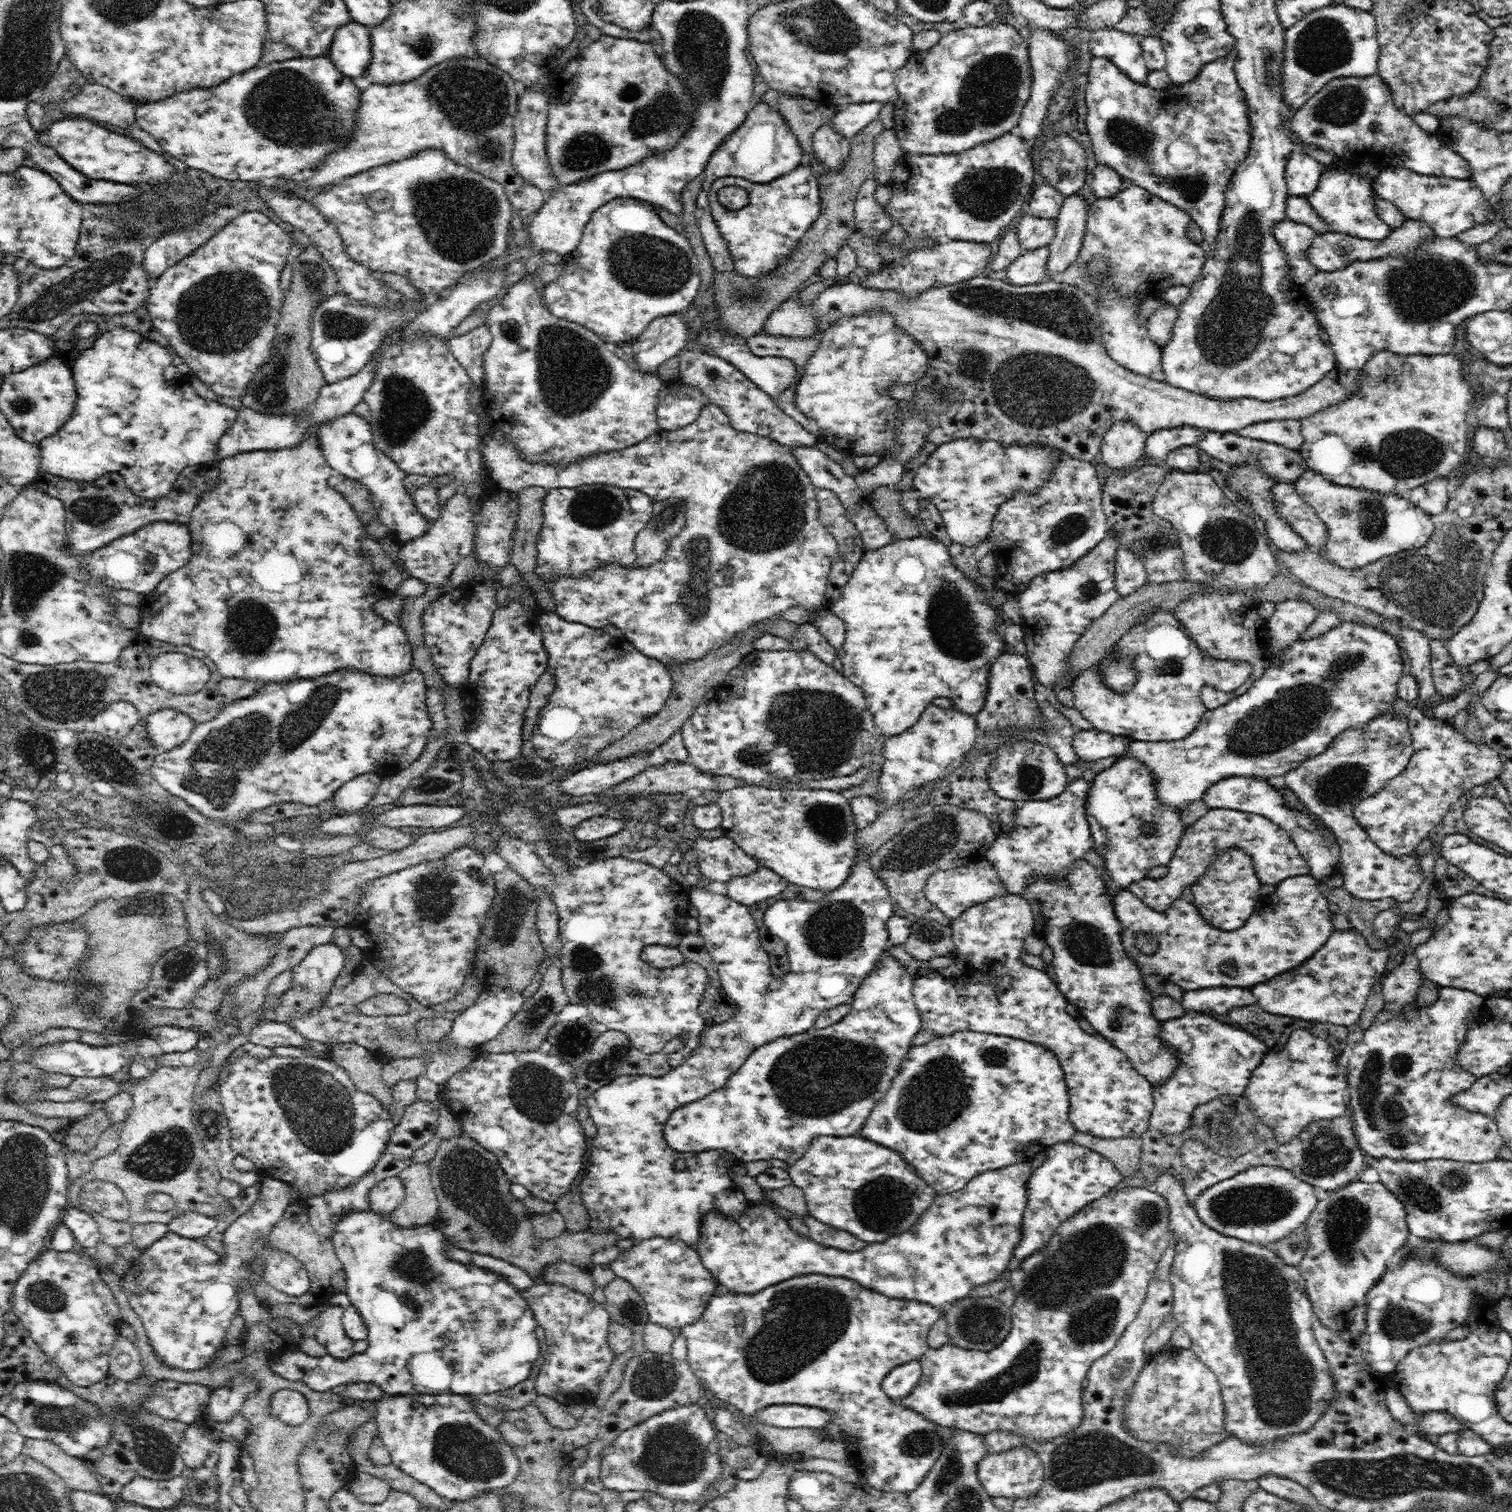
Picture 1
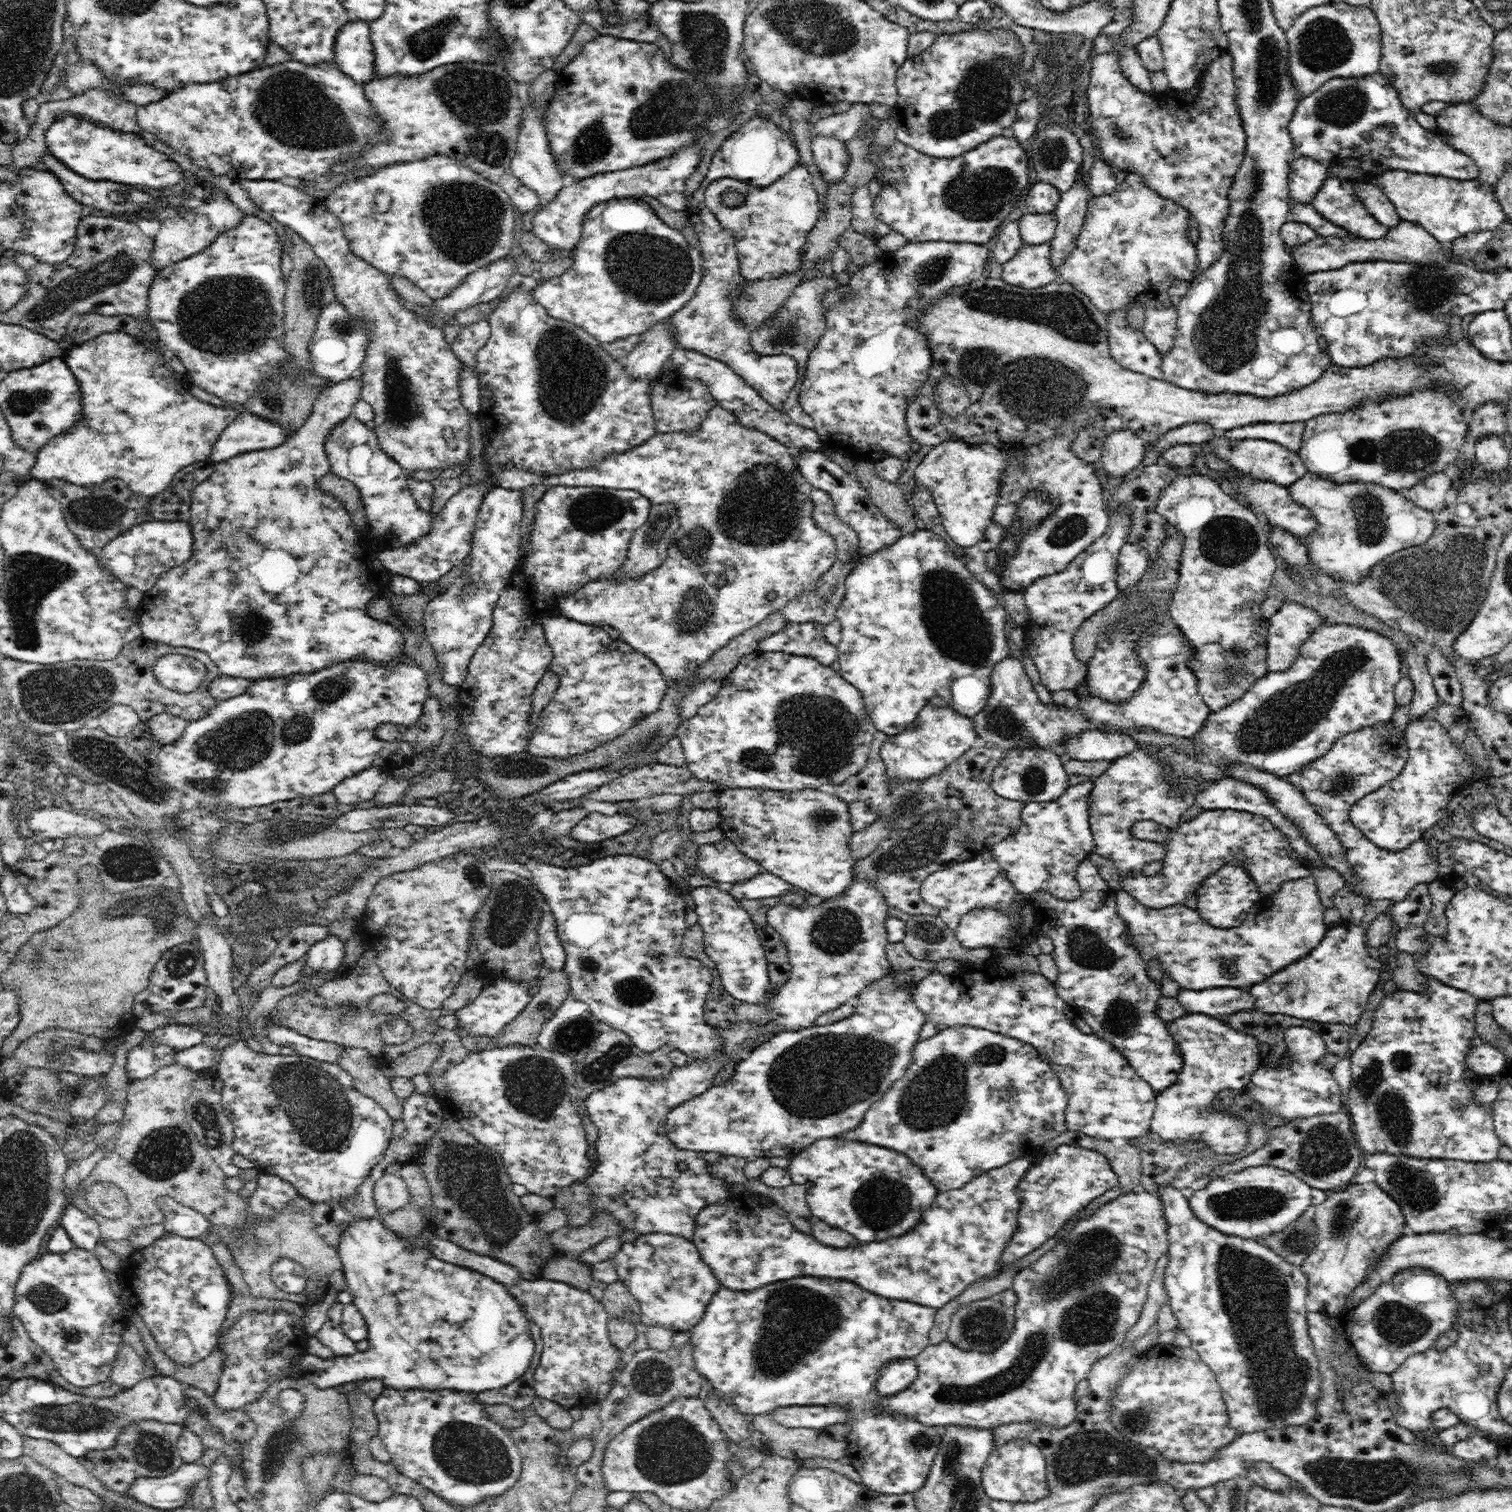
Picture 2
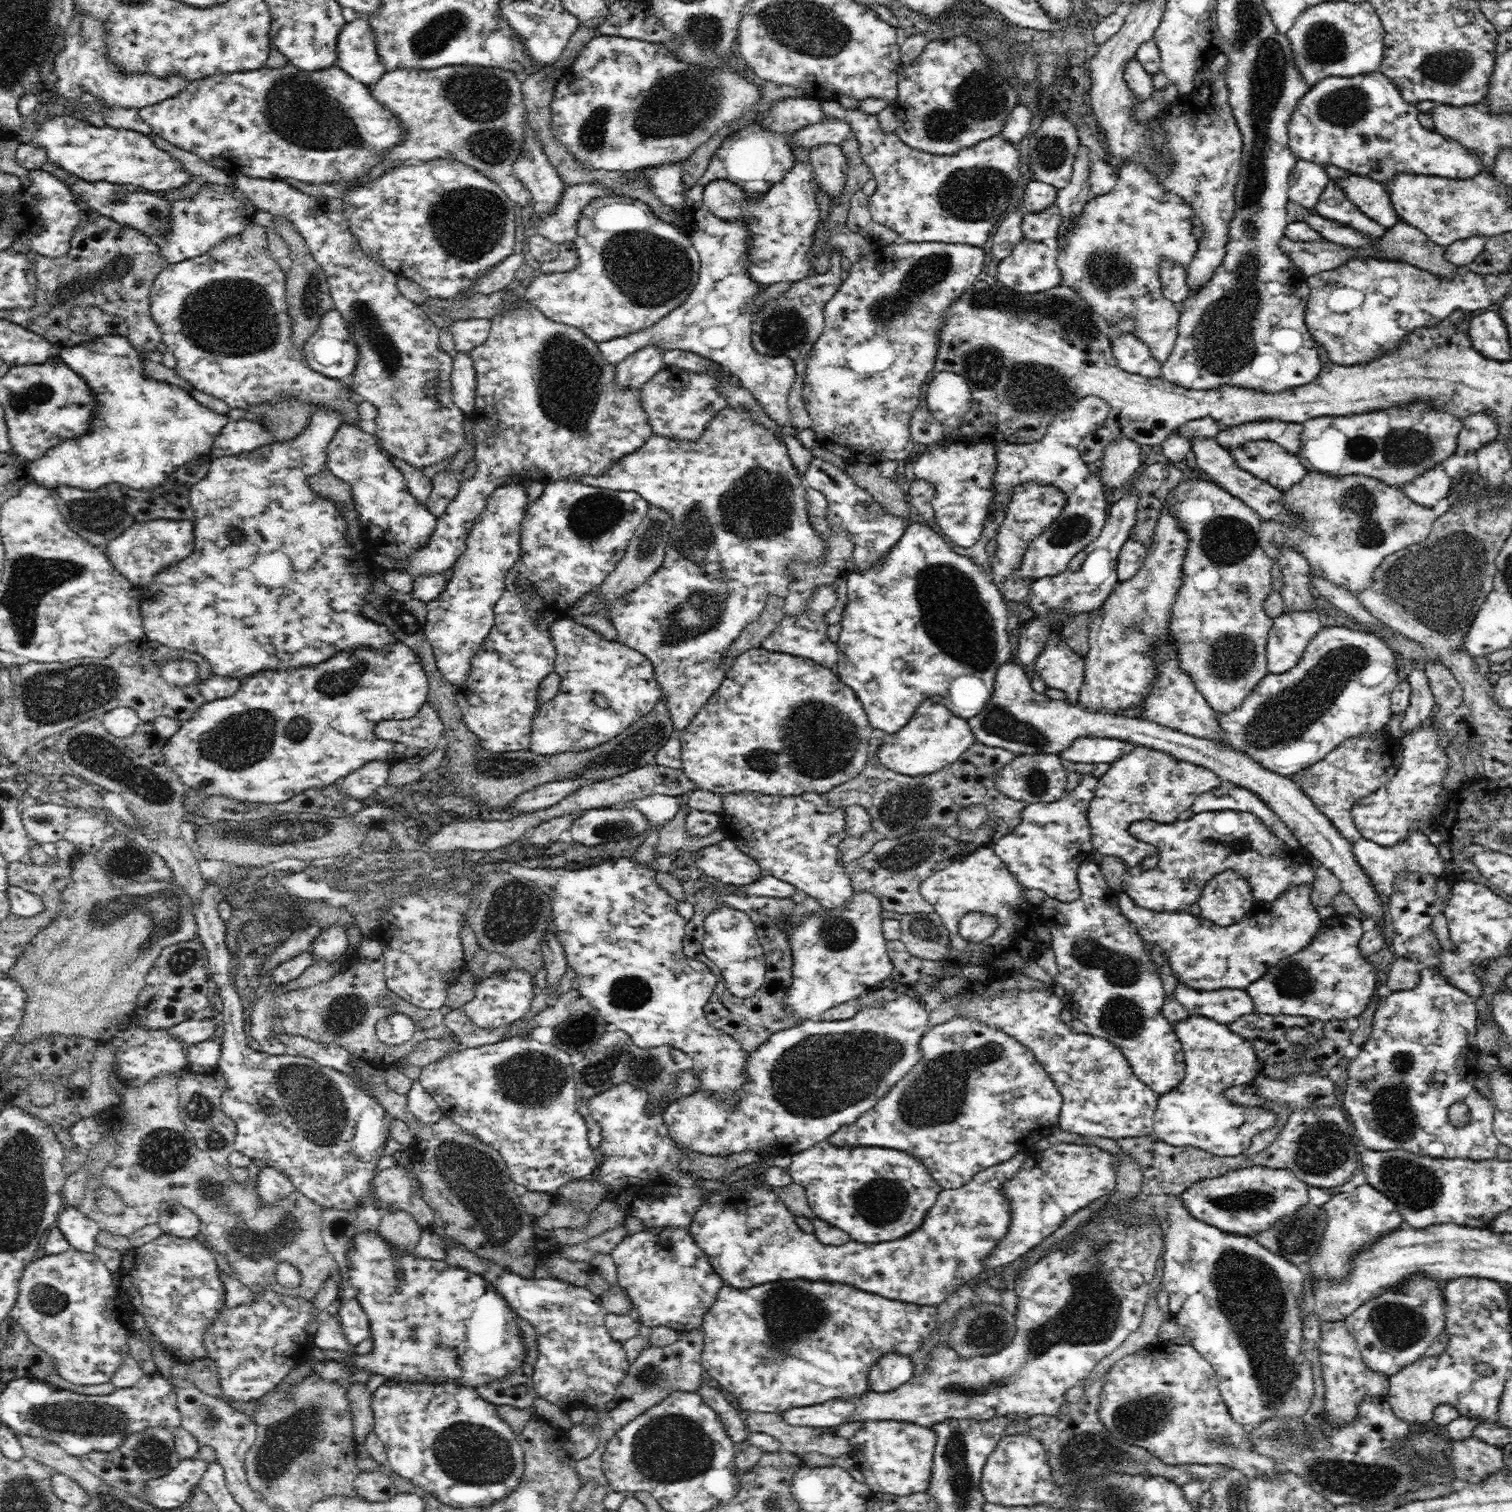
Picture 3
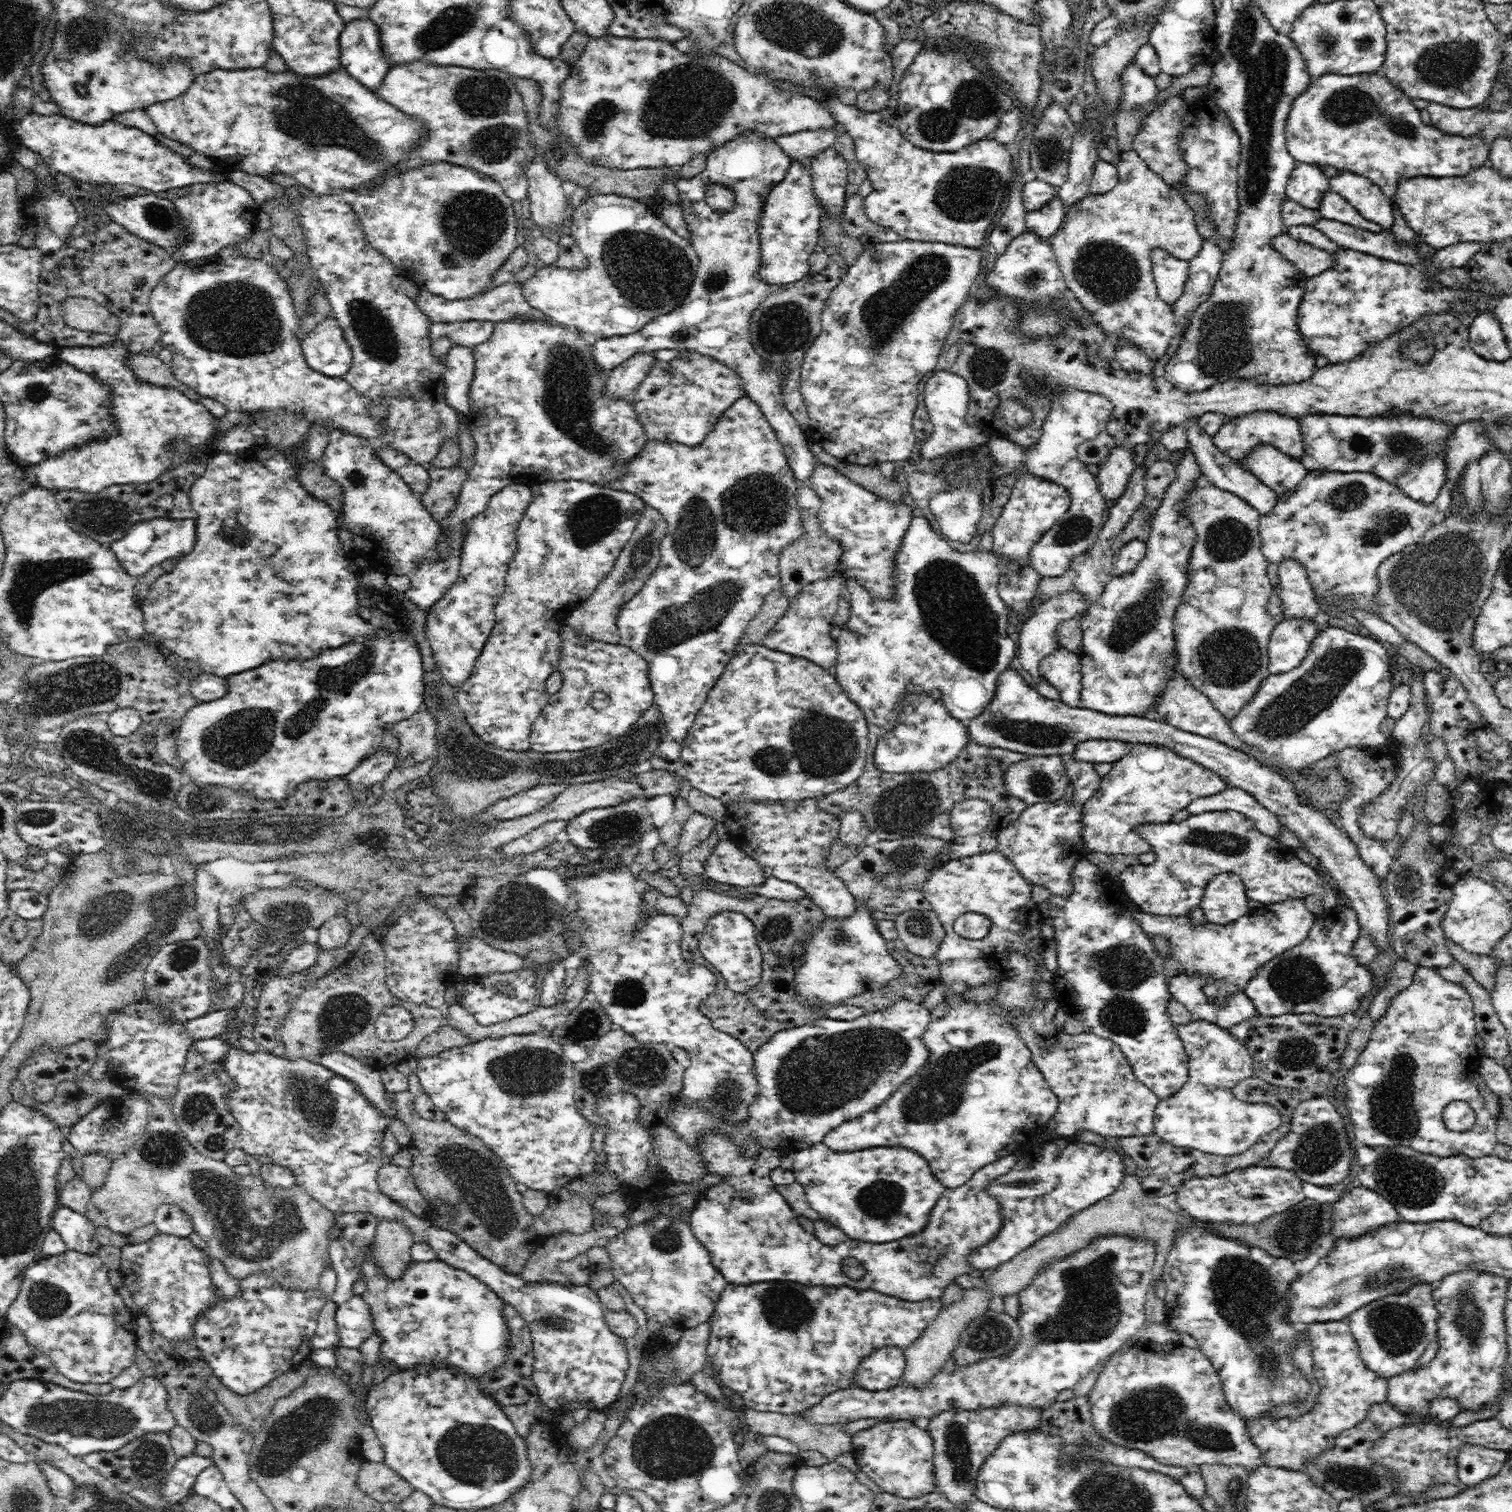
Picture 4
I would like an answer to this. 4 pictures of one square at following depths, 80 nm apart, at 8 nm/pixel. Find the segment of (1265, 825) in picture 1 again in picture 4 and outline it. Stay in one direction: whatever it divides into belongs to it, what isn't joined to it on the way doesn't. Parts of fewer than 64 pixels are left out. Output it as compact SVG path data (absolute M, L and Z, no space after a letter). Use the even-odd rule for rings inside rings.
M1235 811L1190 815L1181 822L1171 820L1167 823L1144 823L1138 825L1135 831L1151 844L1151 850L1156 853L1156 860L1149 865L1140 862L1129 865L1119 876L1119 884L1123 886L1130 900L1144 912L1164 916L1187 915L1202 902L1208 882L1224 871L1235 873L1242 880L1248 900L1256 900L1264 905L1296 897L1304 899L1310 895L1318 896L1324 909L1331 909L1337 905L1336 891L1324 887L1322 876L1314 867L1301 865L1294 848L1284 846L1276 839L1262 834L1250 819Z

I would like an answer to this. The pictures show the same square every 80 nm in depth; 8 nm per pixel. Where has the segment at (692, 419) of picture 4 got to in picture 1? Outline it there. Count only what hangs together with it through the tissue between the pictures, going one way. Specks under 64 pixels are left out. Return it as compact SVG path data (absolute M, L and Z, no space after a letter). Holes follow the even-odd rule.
M680 377L663 382L656 406L658 428L671 431L692 424L700 416L704 404L710 404L704 394L697 388L688 386Z

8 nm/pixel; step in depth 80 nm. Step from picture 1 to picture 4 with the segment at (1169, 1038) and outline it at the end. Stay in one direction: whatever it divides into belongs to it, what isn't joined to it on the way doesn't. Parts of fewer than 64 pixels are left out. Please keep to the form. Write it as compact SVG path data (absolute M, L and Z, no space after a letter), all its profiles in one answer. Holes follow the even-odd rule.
M1206 1020L1190 1021L1176 1026L1189 1060L1189 1077L1171 1097L1163 1098L1155 1110L1153 1132L1162 1140L1177 1147L1190 1147L1205 1153L1232 1156L1248 1150L1256 1141L1270 1134L1281 1125L1280 1111L1265 1103L1242 1102L1234 1096L1232 1089L1240 1081L1254 1075L1252 1057L1244 1044L1224 1027Z

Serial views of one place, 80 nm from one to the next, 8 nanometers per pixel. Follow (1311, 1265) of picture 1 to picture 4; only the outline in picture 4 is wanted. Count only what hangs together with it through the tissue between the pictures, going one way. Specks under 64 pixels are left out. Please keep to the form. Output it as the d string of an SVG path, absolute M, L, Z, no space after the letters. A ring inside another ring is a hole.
M1366 1187L1352 1188L1334 1204L1331 1233L1338 1239L1356 1239L1374 1230L1399 1222L1396 1207Z

